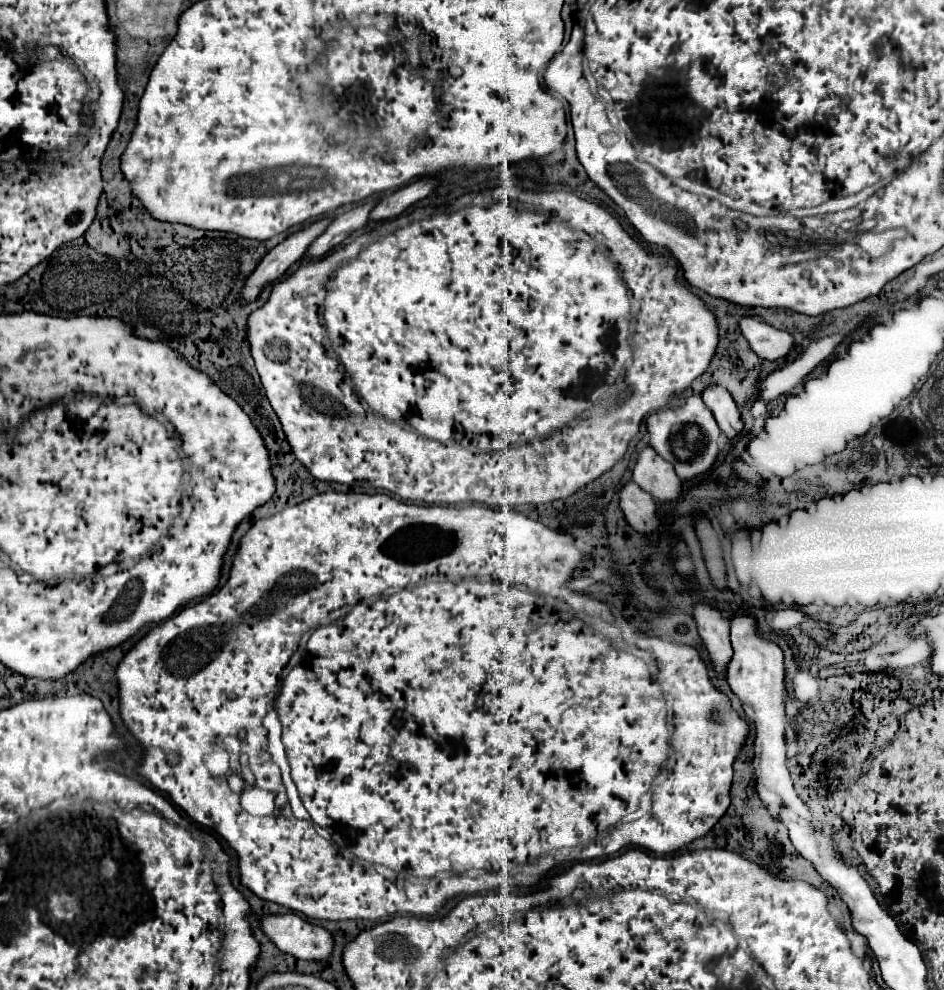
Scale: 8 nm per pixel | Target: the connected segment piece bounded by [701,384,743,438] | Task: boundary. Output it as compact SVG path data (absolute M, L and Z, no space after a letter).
M711 384L703 390L701 394L705 406L713 412L721 432L727 436L727 438L735 438L743 424L741 424L741 416L739 416L739 410L735 406L735 400L731 398L731 394L723 388L723 386L717 386L717 384Z

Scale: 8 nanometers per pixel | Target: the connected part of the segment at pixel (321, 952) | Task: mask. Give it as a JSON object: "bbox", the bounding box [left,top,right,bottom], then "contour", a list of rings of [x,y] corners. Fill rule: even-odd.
{"bbox":[259,912,333,960],"contour":[[[293,912],[261,916],[259,926],[281,952],[295,958],[325,960],[333,950],[333,938],[325,928]]]}

